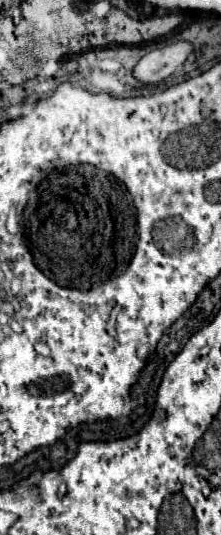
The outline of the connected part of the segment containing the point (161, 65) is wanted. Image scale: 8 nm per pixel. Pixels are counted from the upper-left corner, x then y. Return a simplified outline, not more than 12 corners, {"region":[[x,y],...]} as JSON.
{"region":[[184,41],[156,47],[132,75],[144,85],[170,77],[186,61]]}

